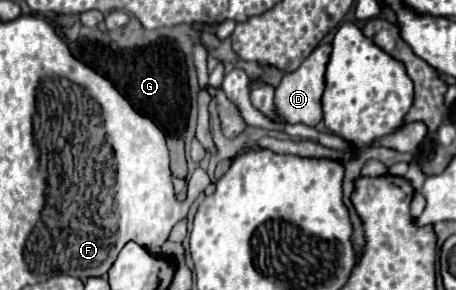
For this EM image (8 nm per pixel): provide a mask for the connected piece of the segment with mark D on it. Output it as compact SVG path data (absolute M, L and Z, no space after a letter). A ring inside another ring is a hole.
M319 45L295 71L285 73L281 83L275 89L275 111L279 117L283 117L287 123L305 123L315 127L323 115L321 115L321 95L323 95L323 71L327 67L331 47L329 45Z

